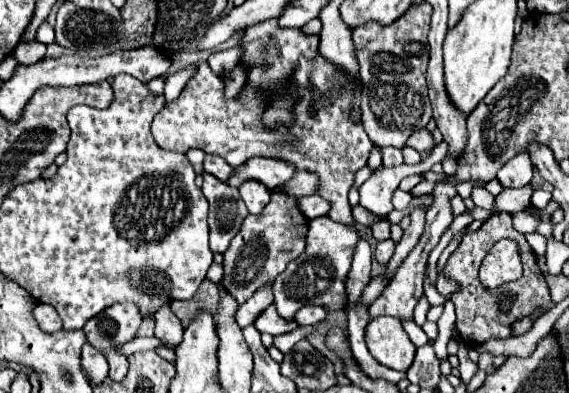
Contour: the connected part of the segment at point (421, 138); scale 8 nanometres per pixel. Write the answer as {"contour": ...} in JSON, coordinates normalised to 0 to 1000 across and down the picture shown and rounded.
{"contour":[[[736,328],[729,333],[719,354],[715,354],[715,369],[733,379],[736,389],[747,389],[747,384],[757,384],[764,374],[764,359],[761,359],[761,338],[750,333],[750,328]]]}

